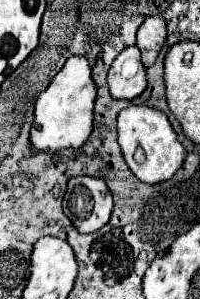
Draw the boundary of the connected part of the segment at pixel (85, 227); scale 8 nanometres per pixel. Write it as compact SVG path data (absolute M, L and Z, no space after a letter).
M72 177L68 179L62 207L80 233L92 233L110 219L112 193L106 187L106 181L98 177Z

